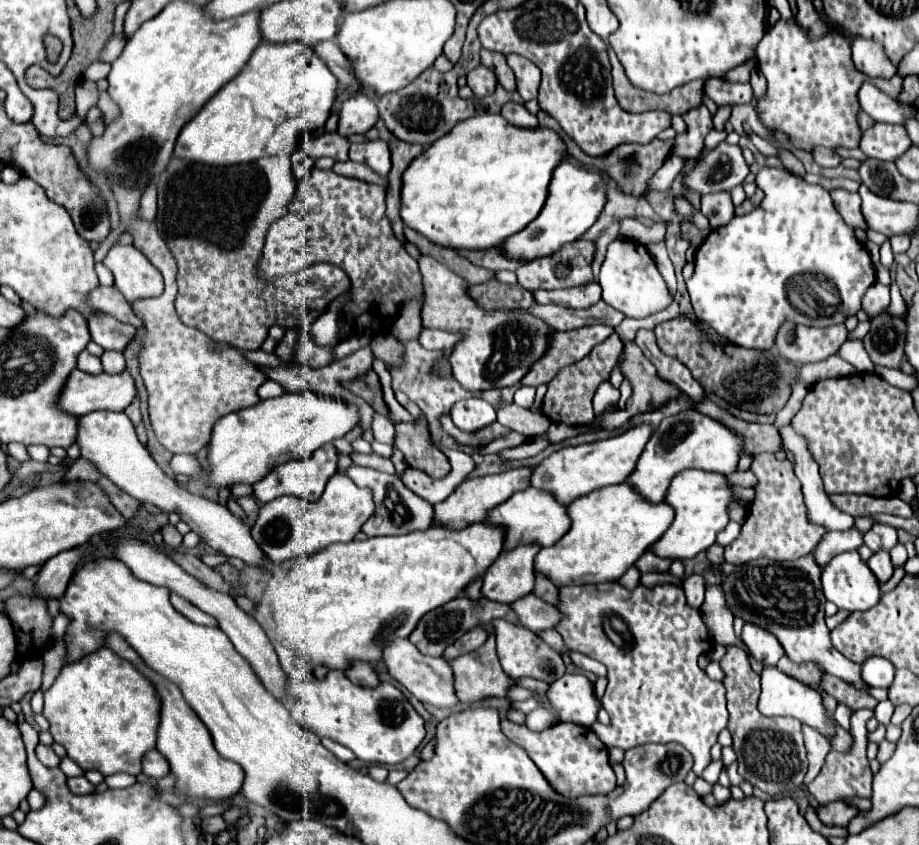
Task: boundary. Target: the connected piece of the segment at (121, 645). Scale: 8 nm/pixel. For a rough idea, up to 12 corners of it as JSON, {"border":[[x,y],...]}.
{"border":[[119,633],[105,647],[137,665],[161,697],[157,749],[189,797],[229,799],[243,769],[171,681],[147,669]]}

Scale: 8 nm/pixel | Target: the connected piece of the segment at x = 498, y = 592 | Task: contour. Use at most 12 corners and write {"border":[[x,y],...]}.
{"border":[[539,543],[501,553],[481,593],[507,605],[531,593]]}

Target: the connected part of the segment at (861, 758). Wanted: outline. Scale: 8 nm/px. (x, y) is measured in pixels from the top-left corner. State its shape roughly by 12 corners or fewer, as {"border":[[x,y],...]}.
{"border":[[871,709],[851,715],[849,753],[831,751],[807,785],[817,805],[871,799],[867,721]]}

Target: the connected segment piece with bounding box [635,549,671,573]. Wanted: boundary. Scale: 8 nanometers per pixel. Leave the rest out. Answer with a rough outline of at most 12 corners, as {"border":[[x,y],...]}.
{"border":[[651,549],[635,563],[641,573],[667,571],[671,559],[659,559]]}

